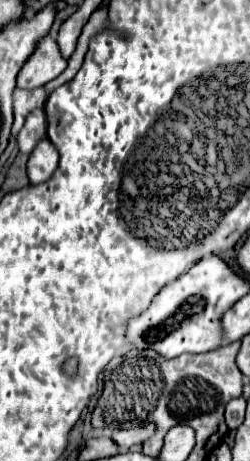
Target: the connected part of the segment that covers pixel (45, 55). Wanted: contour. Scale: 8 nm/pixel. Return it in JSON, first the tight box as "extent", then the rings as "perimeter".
{"extent":[17,35,67,89],"perimeter":[[[49,35],[37,43],[37,49],[33,51],[33,57],[21,67],[21,73],[17,75],[17,87],[21,89],[37,89],[45,83],[59,77],[67,67],[67,61],[63,59],[55,39]]]}

